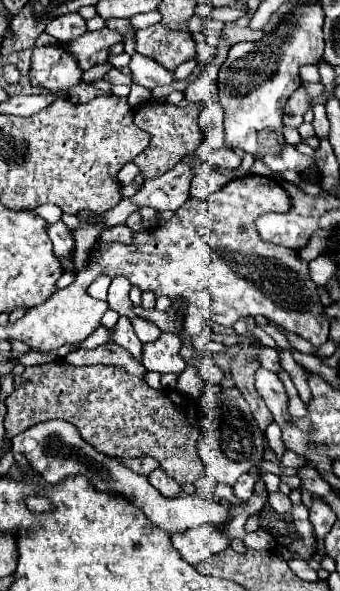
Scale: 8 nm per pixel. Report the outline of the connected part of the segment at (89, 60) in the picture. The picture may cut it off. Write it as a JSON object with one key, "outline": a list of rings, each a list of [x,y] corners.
{"outline":[[[105,26],[103,30],[97,30],[97,32],[85,32],[81,38],[75,38],[65,46],[77,58],[79,66],[83,70],[89,70],[97,64],[105,64],[109,58],[109,48],[119,42],[125,42],[125,36]]]}

